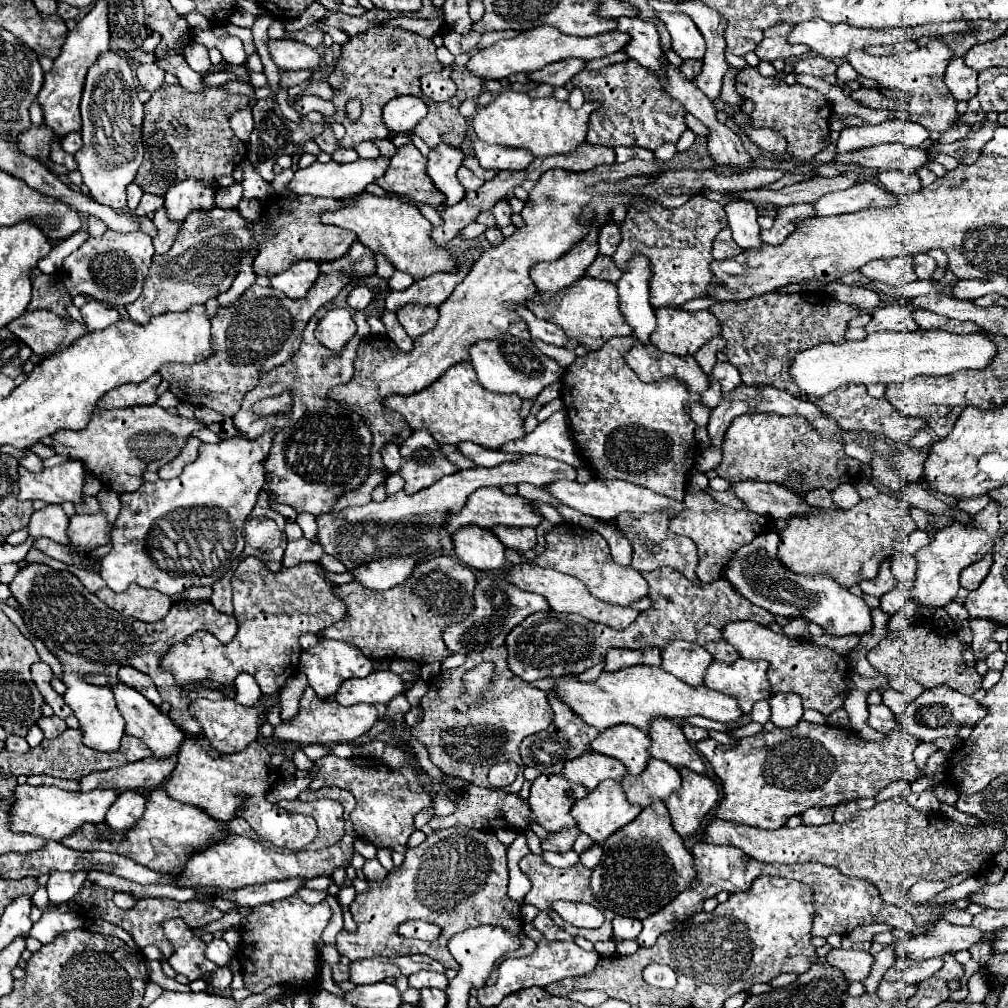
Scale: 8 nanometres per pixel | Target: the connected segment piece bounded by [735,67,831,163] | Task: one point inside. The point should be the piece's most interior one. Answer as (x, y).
(802, 115)

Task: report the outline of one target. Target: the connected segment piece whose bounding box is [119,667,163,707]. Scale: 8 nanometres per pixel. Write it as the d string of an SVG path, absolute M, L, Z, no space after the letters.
M121 667L119 669L119 679L123 683L127 683L129 687L137 689L145 699L149 699L155 707L161 707L163 699L159 699L159 693L155 689L155 683L149 679L149 675L133 669L133 667Z

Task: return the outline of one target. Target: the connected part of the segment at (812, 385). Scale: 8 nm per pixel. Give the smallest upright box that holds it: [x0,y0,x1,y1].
[791,331,997,397]

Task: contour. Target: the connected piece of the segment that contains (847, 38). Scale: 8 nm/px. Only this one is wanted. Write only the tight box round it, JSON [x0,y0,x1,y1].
[789,19,975,59]

